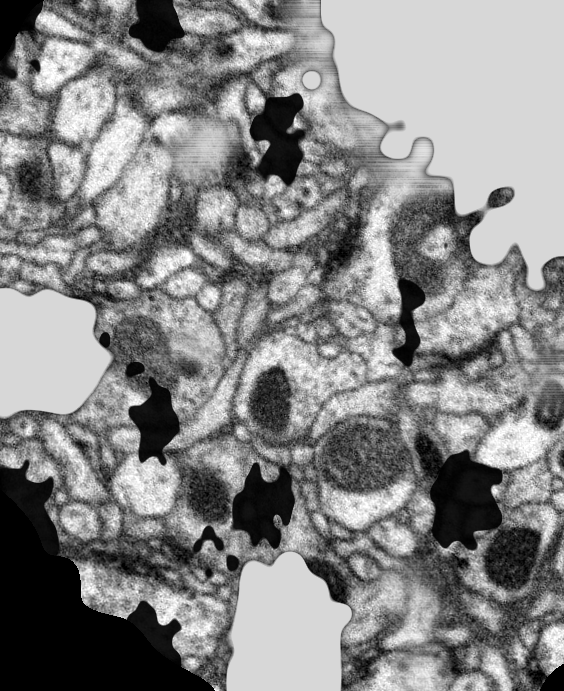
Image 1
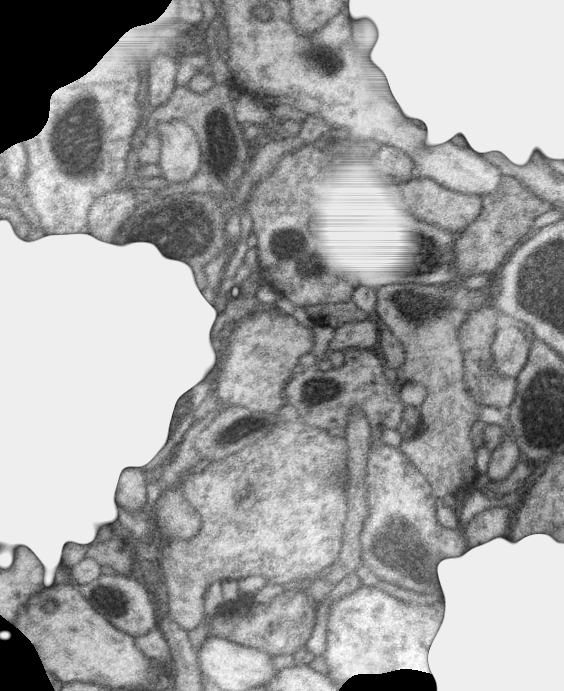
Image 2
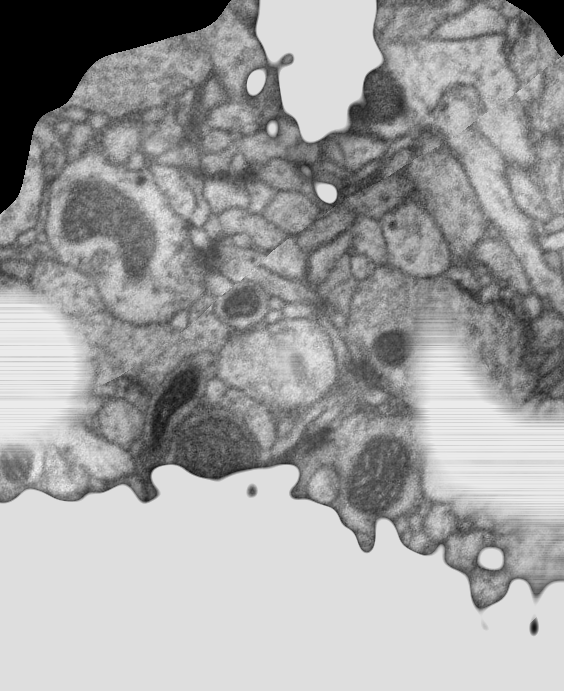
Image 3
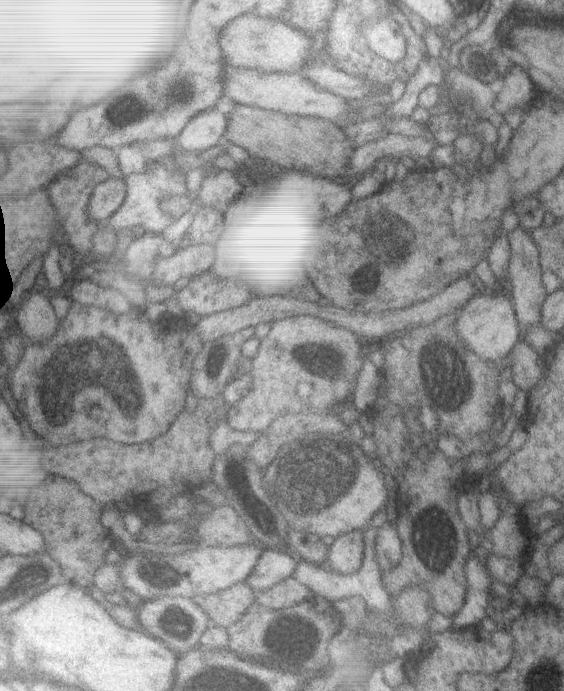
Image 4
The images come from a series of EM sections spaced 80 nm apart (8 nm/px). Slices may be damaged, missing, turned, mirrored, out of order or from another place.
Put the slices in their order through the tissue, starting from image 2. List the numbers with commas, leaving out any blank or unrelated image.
2, 3, 4, 1

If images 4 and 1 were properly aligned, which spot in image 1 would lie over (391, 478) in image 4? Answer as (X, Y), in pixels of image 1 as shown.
(312, 516)

